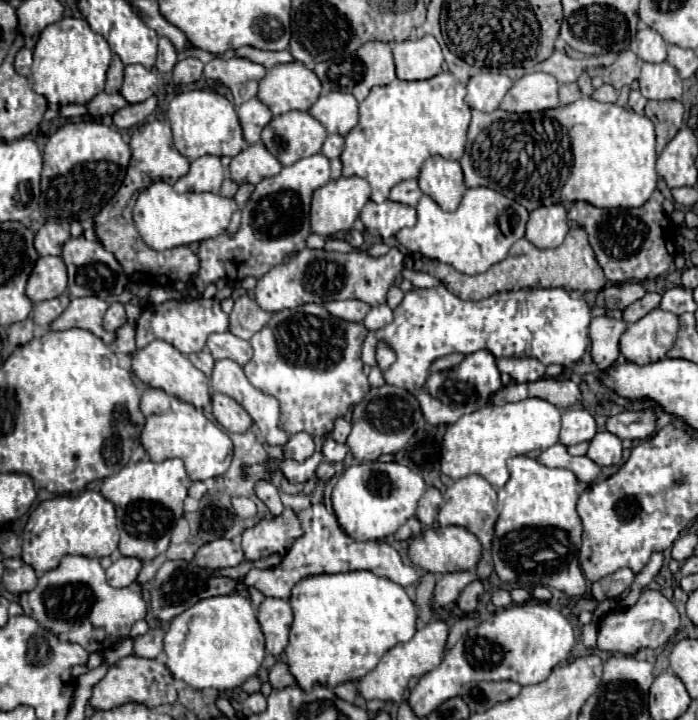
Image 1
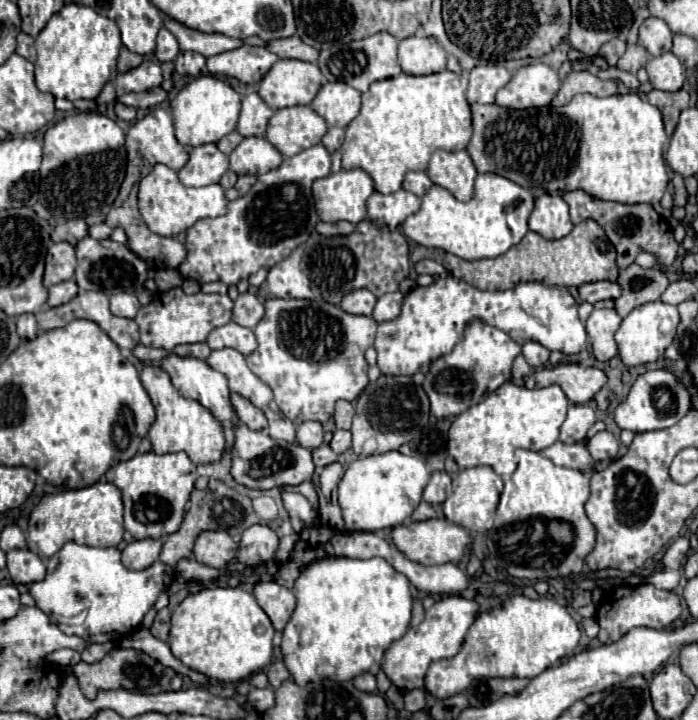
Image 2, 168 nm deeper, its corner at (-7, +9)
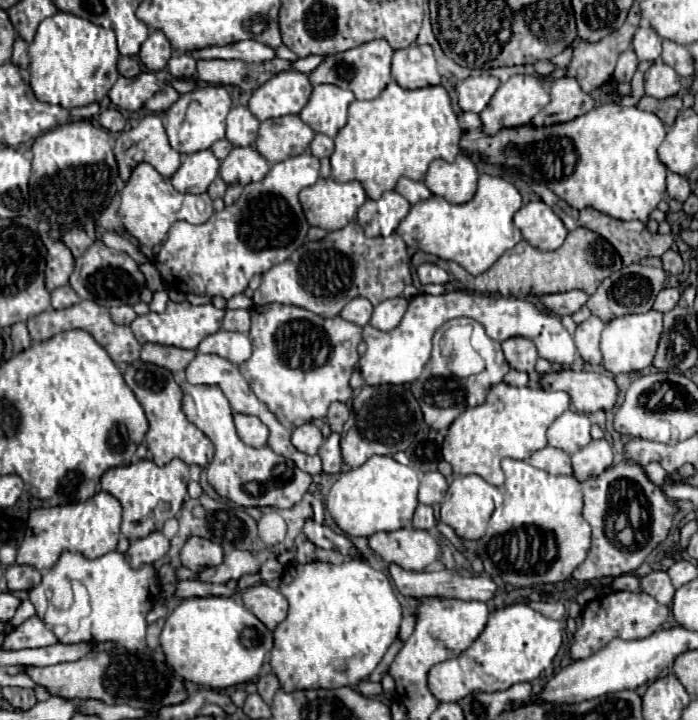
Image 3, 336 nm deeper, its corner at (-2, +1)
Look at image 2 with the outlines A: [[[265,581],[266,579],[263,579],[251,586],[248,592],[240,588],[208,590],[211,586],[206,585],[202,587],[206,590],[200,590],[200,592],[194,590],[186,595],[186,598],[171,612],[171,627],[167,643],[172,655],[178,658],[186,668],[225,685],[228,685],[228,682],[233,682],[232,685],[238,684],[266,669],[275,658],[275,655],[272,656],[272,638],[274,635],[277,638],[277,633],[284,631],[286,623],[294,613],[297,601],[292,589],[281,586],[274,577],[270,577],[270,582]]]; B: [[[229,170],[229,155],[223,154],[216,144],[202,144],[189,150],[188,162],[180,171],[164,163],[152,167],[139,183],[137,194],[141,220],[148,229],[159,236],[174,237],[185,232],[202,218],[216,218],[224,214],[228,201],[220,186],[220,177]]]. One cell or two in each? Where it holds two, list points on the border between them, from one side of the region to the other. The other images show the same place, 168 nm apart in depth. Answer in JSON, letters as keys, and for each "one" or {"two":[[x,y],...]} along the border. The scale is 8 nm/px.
{"A":{"two":[[251,589],[255,600],[277,632]]},"B":{"two":[[177,171],[178,179],[186,186],[218,183]]}}

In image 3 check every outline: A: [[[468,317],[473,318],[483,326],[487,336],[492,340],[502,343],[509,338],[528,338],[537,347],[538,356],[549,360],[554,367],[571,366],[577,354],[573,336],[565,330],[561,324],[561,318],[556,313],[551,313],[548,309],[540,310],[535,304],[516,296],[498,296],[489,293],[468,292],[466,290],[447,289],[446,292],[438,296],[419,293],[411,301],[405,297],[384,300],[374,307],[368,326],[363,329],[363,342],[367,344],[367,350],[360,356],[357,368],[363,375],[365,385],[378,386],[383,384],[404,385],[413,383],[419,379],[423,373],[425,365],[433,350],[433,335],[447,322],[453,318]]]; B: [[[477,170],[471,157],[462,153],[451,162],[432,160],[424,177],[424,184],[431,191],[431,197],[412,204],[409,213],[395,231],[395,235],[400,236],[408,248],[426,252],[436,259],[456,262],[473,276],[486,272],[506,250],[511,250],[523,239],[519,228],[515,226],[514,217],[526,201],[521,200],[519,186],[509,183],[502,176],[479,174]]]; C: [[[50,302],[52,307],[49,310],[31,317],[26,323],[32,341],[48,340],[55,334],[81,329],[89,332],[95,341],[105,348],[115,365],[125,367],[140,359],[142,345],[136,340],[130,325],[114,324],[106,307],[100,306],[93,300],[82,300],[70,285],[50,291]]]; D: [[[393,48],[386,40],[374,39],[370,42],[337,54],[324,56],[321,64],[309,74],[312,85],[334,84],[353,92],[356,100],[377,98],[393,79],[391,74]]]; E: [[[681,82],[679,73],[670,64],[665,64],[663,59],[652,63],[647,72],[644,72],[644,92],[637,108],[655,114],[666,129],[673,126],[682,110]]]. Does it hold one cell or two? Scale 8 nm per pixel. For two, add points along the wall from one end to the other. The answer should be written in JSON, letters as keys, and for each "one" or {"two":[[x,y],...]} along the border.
{"A":{"two":[[408,301],[404,314],[393,329],[381,330],[369,325]]},"B":{"two":[[480,174],[472,198],[463,203],[451,203],[440,195],[432,195]]},"C":{"two":[[81,300],[67,307],[51,307]]},"D":"one","E":{"two":[[680,94],[662,99],[645,95]]}}

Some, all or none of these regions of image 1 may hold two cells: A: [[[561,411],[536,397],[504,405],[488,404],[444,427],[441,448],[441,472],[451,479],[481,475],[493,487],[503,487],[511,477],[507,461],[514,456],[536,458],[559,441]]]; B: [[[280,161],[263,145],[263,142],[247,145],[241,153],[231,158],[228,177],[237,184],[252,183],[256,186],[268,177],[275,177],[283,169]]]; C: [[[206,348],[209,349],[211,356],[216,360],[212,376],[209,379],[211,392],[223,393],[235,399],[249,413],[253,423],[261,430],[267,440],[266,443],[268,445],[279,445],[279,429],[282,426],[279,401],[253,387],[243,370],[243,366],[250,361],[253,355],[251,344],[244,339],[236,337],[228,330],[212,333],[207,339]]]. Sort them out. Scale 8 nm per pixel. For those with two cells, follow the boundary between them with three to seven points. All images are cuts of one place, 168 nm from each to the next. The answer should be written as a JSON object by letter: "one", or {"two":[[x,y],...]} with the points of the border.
{"A":"one","B":"one","C":{"two":[[216,360],[231,358],[242,366]]}}

